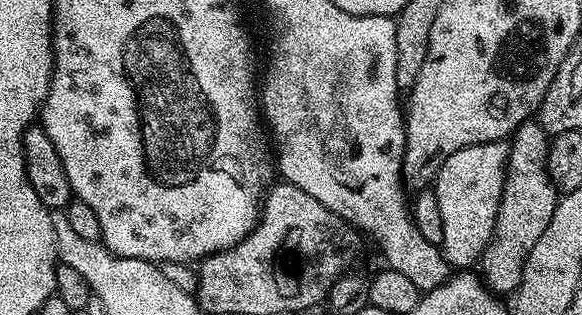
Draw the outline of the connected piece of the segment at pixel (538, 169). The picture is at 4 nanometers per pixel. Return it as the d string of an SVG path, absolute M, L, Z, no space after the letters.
M525 122L518 125L510 137L508 162L504 174L504 189L502 190L502 198L494 222L494 230L490 234L490 242L486 246L486 250L480 255L478 261L482 279L488 285L489 290L494 293L515 293L516 287L522 282L522 274L526 266L526 258L530 258L530 250L534 250L538 238L542 238L546 226L550 226L550 218L554 218L558 190L552 185L552 179L548 173L549 143L550 137L539 122Z

